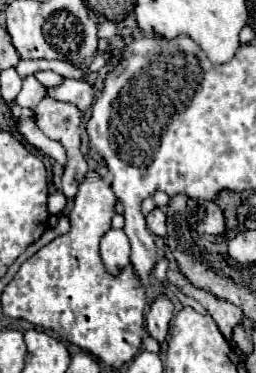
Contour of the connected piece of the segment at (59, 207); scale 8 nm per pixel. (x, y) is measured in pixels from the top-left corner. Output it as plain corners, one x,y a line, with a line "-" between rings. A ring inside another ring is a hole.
56,191
55,193
50,194
47,202
49,214
59,214
65,208
66,203
67,198
60,191

